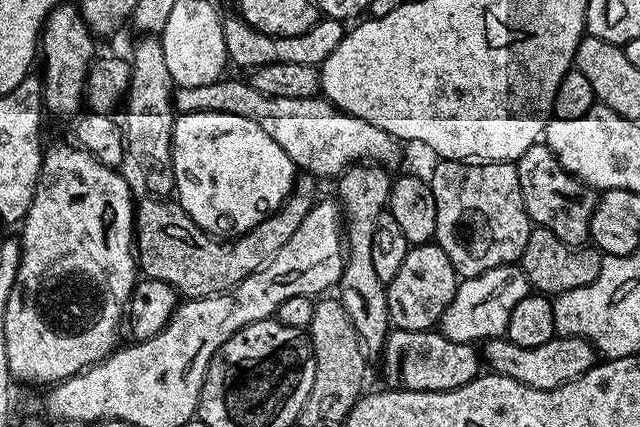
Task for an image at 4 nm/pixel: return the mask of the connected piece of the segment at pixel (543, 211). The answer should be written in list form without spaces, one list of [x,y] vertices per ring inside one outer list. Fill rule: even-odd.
[[[545,141],[536,142],[528,148],[516,160],[516,166],[520,177],[520,193],[524,197],[524,209],[531,224],[556,233],[556,237],[560,237],[564,245],[587,246],[591,242],[592,213],[598,204],[595,188],[582,183],[575,175],[570,175]]]

